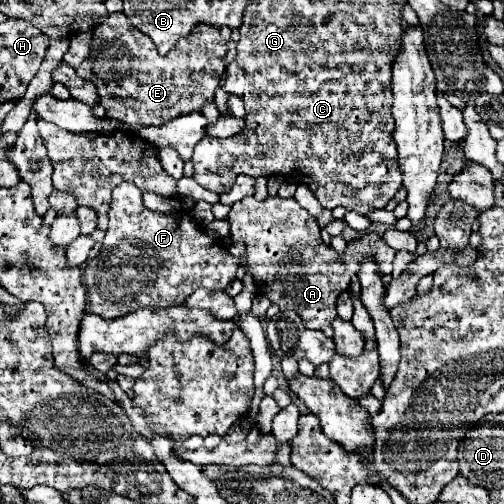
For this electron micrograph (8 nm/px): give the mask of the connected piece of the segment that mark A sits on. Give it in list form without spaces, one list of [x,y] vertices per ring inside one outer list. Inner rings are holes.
[[[268,196],[266,200],[244,198],[236,202],[228,214],[230,222],[230,238],[244,242],[244,256],[240,256],[240,264],[246,272],[252,274],[258,294],[266,296],[272,304],[276,304],[282,312],[294,310],[300,314],[306,328],[332,328],[332,320],[336,320],[336,302],[340,294],[348,292],[352,278],[360,270],[364,258],[372,256],[380,274],[392,274],[392,260],[396,250],[390,248],[376,232],[364,232],[348,242],[342,258],[334,248],[326,246],[320,238],[320,226],[316,218],[312,218],[294,198]],[[304,236],[304,244],[322,244],[316,258],[308,264],[304,262],[276,262],[274,244],[300,244]]]

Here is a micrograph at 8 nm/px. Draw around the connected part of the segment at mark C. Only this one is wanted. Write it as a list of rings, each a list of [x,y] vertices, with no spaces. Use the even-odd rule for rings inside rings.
[[[366,40],[366,58],[350,58],[346,54],[336,54],[336,56],[330,56],[326,54],[324,58],[314,58],[314,68],[308,70],[308,72],[314,72],[314,78],[310,84],[304,84],[304,88],[246,88],[246,82],[240,84],[240,74],[234,74],[234,80],[230,78],[228,74],[228,86],[226,90],[230,94],[236,94],[236,96],[258,96],[260,100],[244,100],[244,106],[246,106],[246,128],[234,136],[234,138],[224,138],[224,140],[210,140],[210,138],[204,138],[196,148],[194,148],[194,156],[192,156],[192,164],[194,164],[194,180],[206,188],[206,190],[212,190],[216,194],[222,194],[222,192],[228,192],[234,178],[238,174],[248,174],[248,176],[272,176],[272,174],[282,174],[286,178],[294,178],[296,184],[306,184],[314,194],[316,198],[320,200],[320,204],[324,208],[336,208],[336,206],[344,206],[346,210],[354,210],[362,216],[366,216],[370,210],[376,210],[376,208],[384,208],[388,204],[388,200],[396,194],[396,190],[402,186],[402,176],[400,176],[400,168],[398,168],[398,156],[396,156],[396,144],[392,140],[392,114],[390,114],[390,108],[392,108],[392,90],[390,90],[390,64],[378,64],[378,52],[374,52],[372,60],[370,60],[370,52],[368,52],[368,40]]]

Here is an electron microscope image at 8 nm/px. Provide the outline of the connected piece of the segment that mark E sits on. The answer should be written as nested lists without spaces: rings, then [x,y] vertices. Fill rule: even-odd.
[[[110,14],[100,26],[94,28],[90,54],[76,72],[80,78],[96,84],[96,90],[100,94],[100,104],[106,108],[108,118],[138,126],[160,126],[180,114],[200,112],[206,104],[214,102],[214,90],[220,82],[220,74],[226,68],[222,60],[226,56],[226,50],[228,44],[218,28],[212,28],[208,24],[198,24],[188,36],[180,38],[166,56],[160,56],[152,40],[144,36],[136,26],[132,26],[124,14]]]

